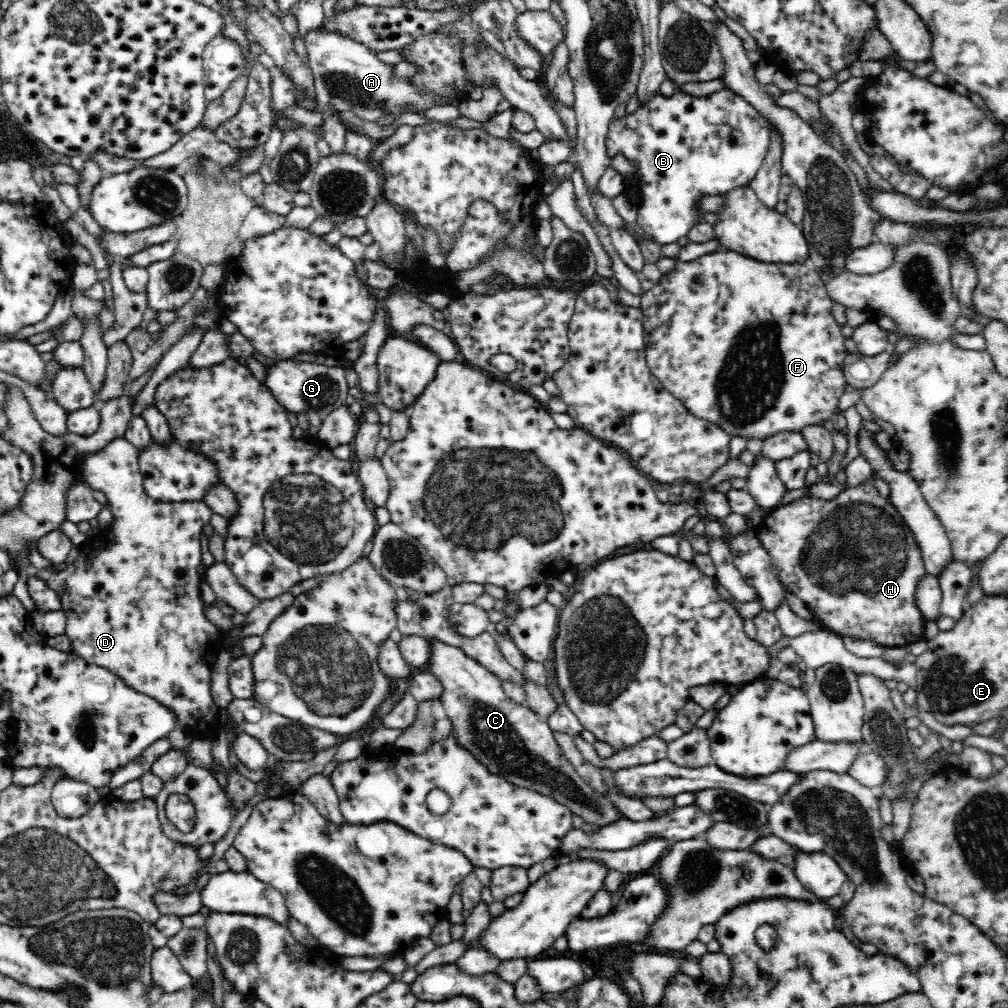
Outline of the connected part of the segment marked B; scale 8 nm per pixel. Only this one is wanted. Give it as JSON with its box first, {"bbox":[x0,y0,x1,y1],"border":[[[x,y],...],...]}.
{"bbox":[605,89,770,245],"border":[[[724,89],[705,97],[684,92],[676,92],[672,96],[653,96],[643,107],[638,107],[634,114],[613,119],[605,143],[609,157],[622,154],[627,160],[634,161],[637,171],[626,180],[626,195],[637,202],[637,223],[655,242],[665,245],[678,242],[694,224],[700,222],[700,214],[703,212],[696,207],[698,198],[749,186],[768,152],[770,141],[768,121],[742,96]]]}

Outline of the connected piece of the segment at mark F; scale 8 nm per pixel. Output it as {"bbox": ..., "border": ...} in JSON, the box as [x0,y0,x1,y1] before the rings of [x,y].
{"bbox":[640,250,848,440],"border":[[[720,250],[705,254],[692,261],[677,260],[674,269],[663,275],[652,290],[640,295],[643,336],[645,341],[645,359],[650,372],[659,380],[662,387],[677,398],[678,401],[697,418],[707,420],[715,427],[728,433],[731,437],[742,436],[746,440],[760,438],[766,440],[779,432],[801,432],[804,427],[822,425],[835,413],[842,396],[848,390],[843,368],[847,355],[841,334],[841,327],[834,319],[832,306],[825,282],[819,272],[804,263],[768,263],[752,260],[737,252]]]}

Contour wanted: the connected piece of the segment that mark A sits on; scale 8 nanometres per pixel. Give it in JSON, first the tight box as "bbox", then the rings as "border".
{"bbox":[302,29,444,122],"border":[[[329,29],[308,31],[302,36],[306,58],[315,78],[315,91],[320,103],[328,102],[336,110],[352,110],[364,120],[374,122],[386,112],[398,110],[402,104],[413,104],[417,108],[444,105],[440,95],[430,95],[410,85],[406,79],[394,77],[393,66],[383,64],[376,58],[375,51],[365,44],[344,37]]]}

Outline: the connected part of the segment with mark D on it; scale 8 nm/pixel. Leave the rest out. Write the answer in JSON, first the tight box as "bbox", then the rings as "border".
{"bbox":[34,438,224,740],"border":[[[116,438],[110,440],[102,450],[96,452],[88,452],[80,458],[80,466],[78,466],[78,474],[80,478],[86,481],[90,488],[101,489],[109,500],[109,508],[113,512],[113,528],[110,530],[100,530],[87,540],[81,547],[77,562],[67,564],[66,569],[56,570],[55,565],[44,567],[37,570],[34,574],[36,579],[42,581],[44,585],[48,585],[52,592],[60,597],[60,609],[64,611],[67,622],[65,626],[65,634],[71,642],[71,651],[81,656],[86,662],[106,668],[112,674],[120,677],[127,685],[134,690],[143,692],[164,706],[171,708],[177,718],[177,724],[183,730],[186,730],[194,740],[210,740],[216,729],[221,728],[220,719],[218,719],[218,706],[212,701],[210,695],[210,684],[215,659],[223,650],[222,640],[224,640],[224,631],[219,630],[210,623],[204,616],[203,600],[200,591],[200,579],[198,573],[198,565],[201,564],[200,555],[204,548],[204,526],[209,523],[210,516],[213,512],[206,503],[196,500],[186,500],[177,503],[166,503],[150,498],[144,491],[142,473],[139,469],[138,449],[126,438]]]}

